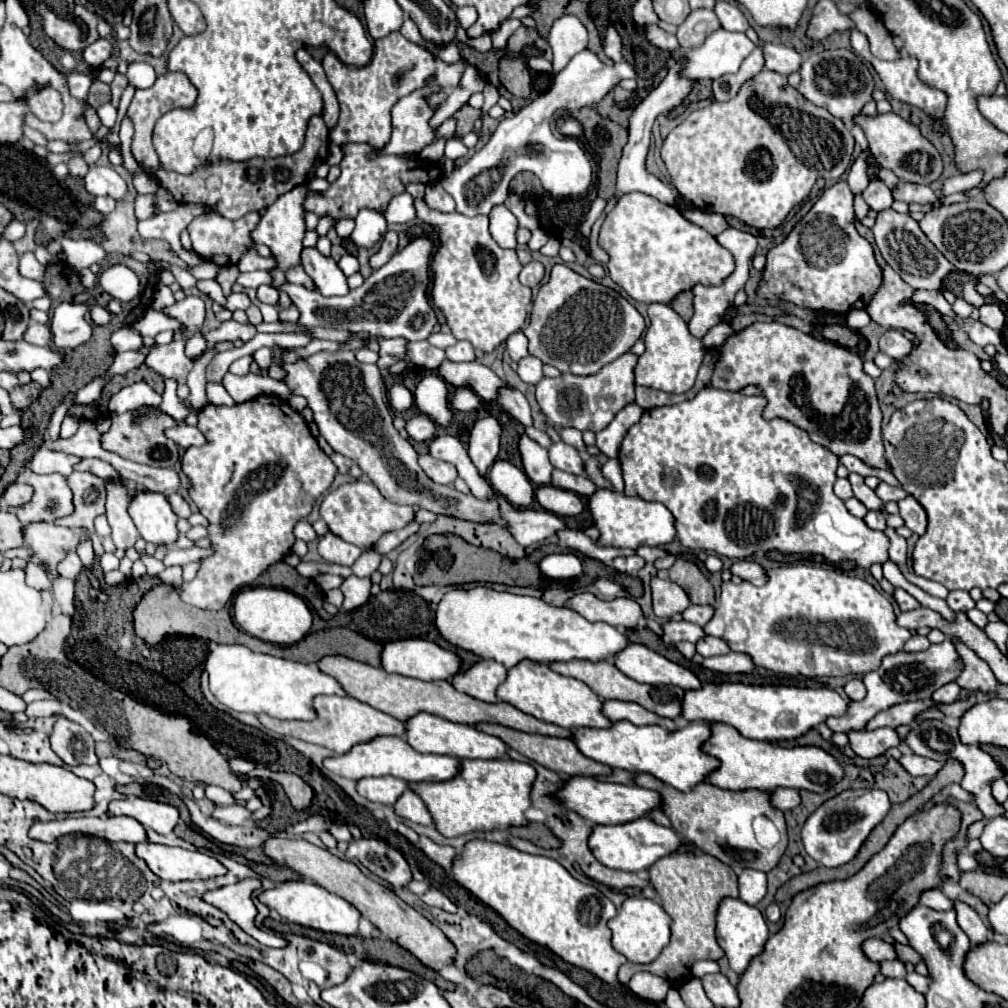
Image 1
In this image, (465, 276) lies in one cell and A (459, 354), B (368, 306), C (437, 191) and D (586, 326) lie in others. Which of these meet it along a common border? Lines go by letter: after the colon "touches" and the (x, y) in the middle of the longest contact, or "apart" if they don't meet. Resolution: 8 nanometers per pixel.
A: touches (468, 341)
B: touches (431, 276)
C: touches (437, 209)
D: touches (528, 315)

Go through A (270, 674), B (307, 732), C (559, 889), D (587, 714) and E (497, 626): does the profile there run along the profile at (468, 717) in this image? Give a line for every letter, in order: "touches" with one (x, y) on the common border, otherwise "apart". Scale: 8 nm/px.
A: touches (332, 677)
B: touches (376, 708)
C: apart
D: touches (534, 716)
E: apart

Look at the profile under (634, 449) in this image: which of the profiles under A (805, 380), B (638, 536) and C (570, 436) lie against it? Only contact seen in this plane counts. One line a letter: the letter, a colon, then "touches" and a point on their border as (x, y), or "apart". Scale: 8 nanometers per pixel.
A: touches (795, 425)
B: touches (660, 503)
C: apart

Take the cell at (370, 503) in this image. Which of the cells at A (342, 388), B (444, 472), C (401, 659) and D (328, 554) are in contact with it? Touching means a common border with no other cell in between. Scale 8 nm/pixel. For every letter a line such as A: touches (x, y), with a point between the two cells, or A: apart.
A: touches (387, 497)
B: apart
C: apart
D: touches (347, 541)

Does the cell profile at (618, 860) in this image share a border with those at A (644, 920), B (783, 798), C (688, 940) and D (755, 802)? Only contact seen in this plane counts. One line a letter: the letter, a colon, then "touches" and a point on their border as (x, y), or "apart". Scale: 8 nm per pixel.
A: apart
B: apart
C: touches (666, 855)
D: touches (678, 833)

